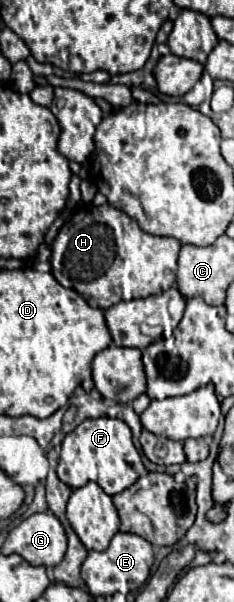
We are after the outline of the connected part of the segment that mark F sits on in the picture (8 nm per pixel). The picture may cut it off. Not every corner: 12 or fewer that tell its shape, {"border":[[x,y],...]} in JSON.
{"border":[[80,422],[62,442],[58,478],[108,496],[146,468],[126,422]]}

